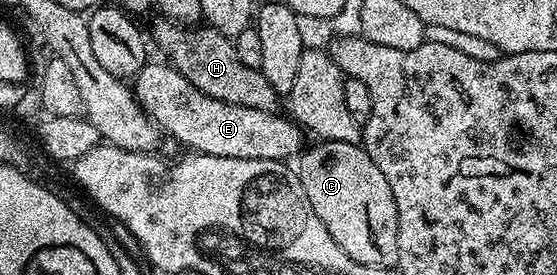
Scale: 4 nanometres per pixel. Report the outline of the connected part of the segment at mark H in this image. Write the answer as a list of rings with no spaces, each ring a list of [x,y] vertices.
[[[157,17],[153,23],[153,39],[162,51],[170,67],[173,67],[191,85],[195,85],[203,93],[215,97],[219,101],[227,101],[231,105],[243,105],[247,109],[263,109],[277,111],[279,96],[271,89],[271,81],[263,77],[256,67],[243,65],[239,61],[239,53],[235,53],[233,41],[208,25],[185,26],[174,23],[171,19]]]

